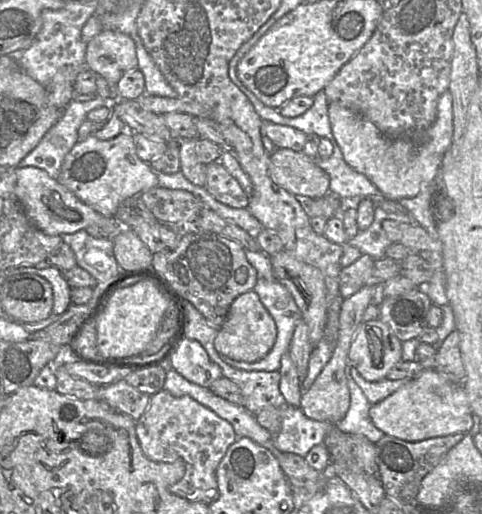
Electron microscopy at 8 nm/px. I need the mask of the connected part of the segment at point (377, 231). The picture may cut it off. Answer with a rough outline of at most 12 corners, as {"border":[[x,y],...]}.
{"border":[[375,206],[374,219],[346,244],[375,260],[392,244],[384,220],[404,221],[402,213]]}

